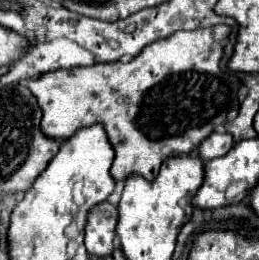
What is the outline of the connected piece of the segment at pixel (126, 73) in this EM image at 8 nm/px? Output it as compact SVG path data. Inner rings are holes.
M230 25L176 31L166 39L146 45L142 53L132 57L132 61L128 63L94 63L88 67L56 69L40 75L38 79L26 79L26 87L32 91L44 111L42 133L56 141L62 141L74 135L80 127L102 123L116 151L116 159L112 165L114 179L124 181L132 173L154 179L166 157L192 153L214 131L214 127L222 125L228 119L230 111L238 111L240 79L236 73L220 69L220 61L224 55L222 41L230 35L230 31Z

